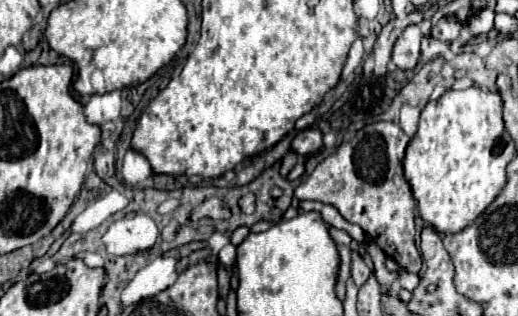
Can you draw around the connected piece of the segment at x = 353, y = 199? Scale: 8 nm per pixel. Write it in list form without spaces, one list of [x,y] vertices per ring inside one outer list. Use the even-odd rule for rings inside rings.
[[[376,121],[364,125],[354,139],[342,143],[334,155],[318,163],[318,167],[296,187],[294,193],[300,201],[312,199],[334,205],[346,221],[360,225],[364,233],[400,267],[410,273],[418,273],[422,261],[414,243],[416,201],[402,171],[408,141],[410,137],[396,123]]]

